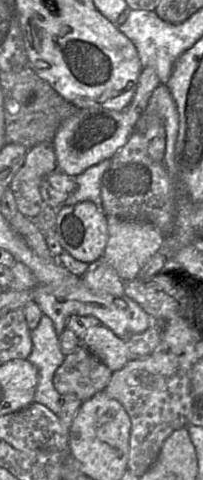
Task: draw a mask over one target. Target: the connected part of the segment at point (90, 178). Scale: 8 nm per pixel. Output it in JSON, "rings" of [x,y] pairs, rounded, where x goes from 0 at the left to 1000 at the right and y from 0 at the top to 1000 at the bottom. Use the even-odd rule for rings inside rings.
{"rings":[[[517,331],[458,344],[369,369],[374,394],[320,417],[315,429],[360,427],[399,419],[448,419],[507,438],[498,413],[498,381],[512,360],[532,354],[547,333]]]}

